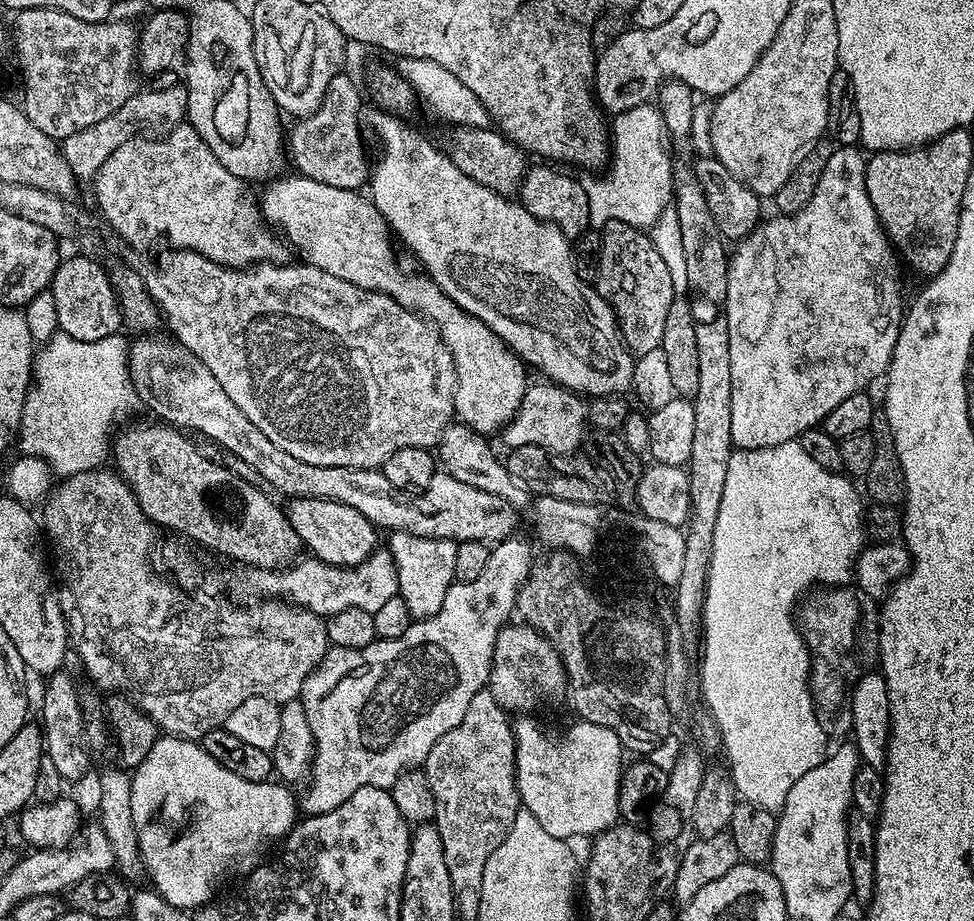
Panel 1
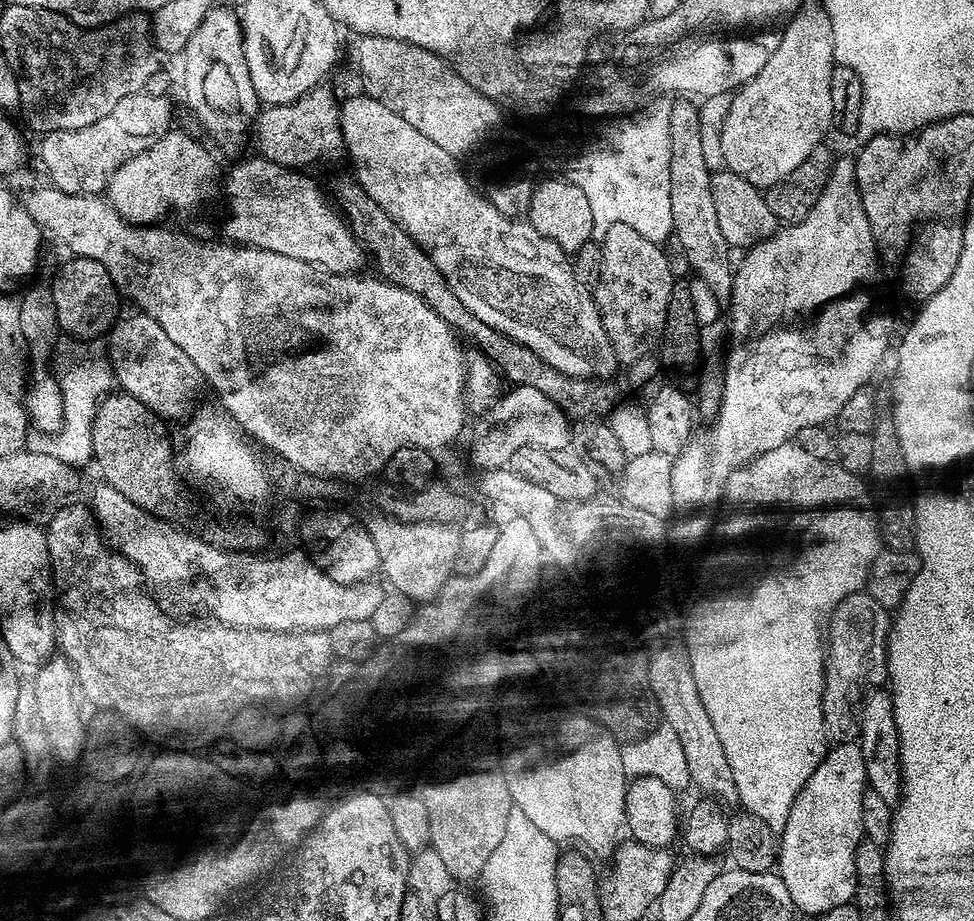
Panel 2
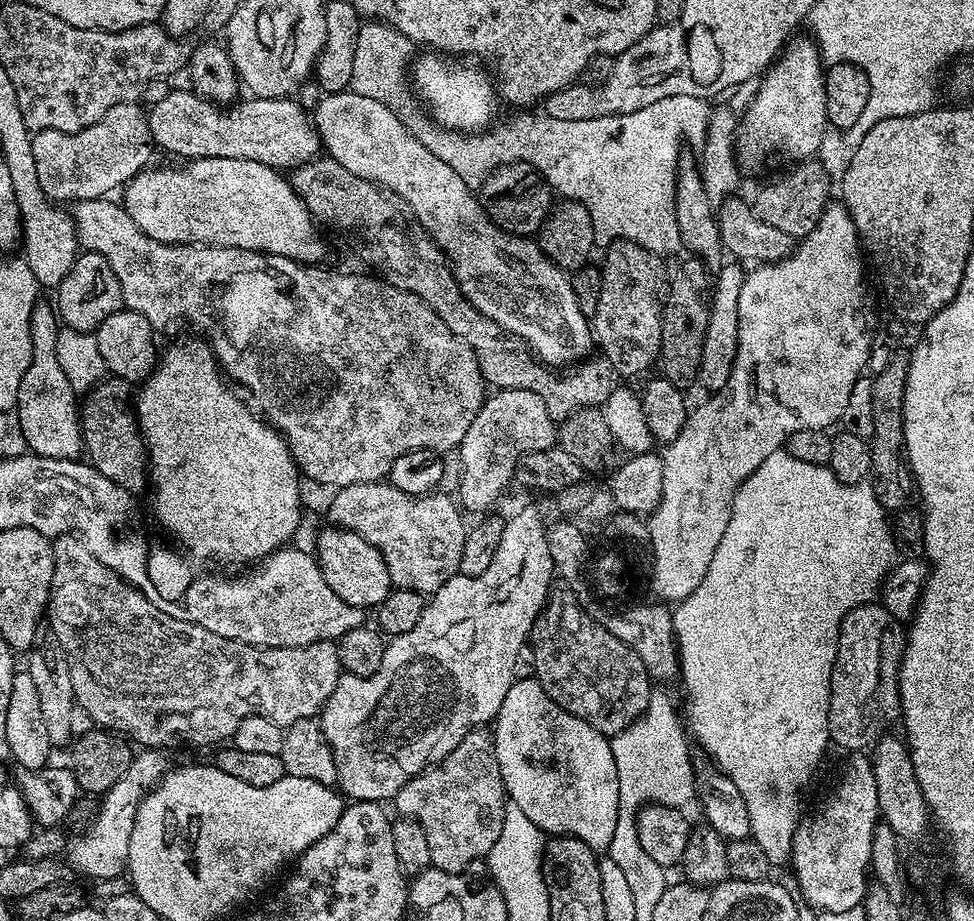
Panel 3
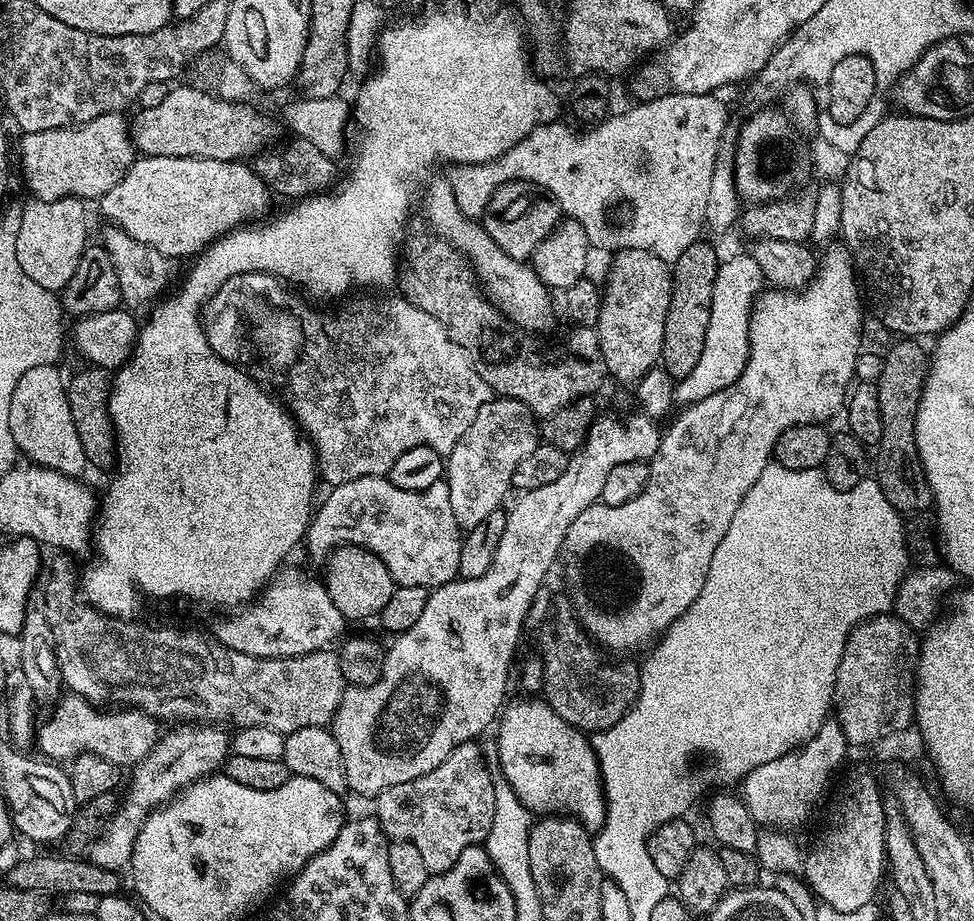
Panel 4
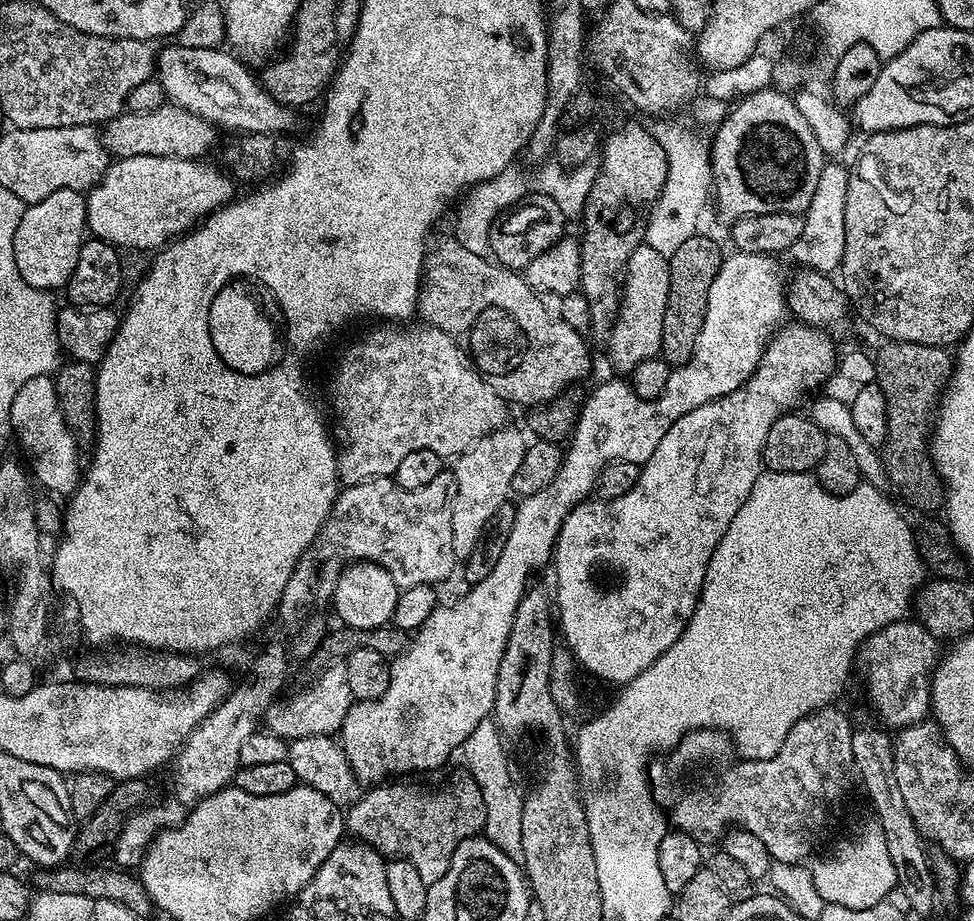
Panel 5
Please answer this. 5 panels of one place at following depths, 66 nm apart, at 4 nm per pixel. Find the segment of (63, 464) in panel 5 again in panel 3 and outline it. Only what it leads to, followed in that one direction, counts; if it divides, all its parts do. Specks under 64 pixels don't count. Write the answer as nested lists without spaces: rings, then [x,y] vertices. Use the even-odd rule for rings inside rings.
[[[44,298],[37,300],[31,310],[30,366],[22,374],[16,399],[19,426],[24,443],[33,455],[75,460],[83,451],[80,421],[76,413],[76,405],[74,406],[76,393],[70,386],[66,374],[63,373],[62,366],[58,363],[57,334],[60,329],[60,320],[53,303],[46,300]]]

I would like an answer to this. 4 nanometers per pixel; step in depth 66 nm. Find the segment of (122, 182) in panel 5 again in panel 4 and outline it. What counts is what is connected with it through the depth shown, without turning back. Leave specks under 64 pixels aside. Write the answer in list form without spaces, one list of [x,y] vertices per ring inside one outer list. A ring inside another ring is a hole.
[[[145,156],[133,160],[126,174],[105,196],[99,197],[100,212],[109,225],[121,228],[130,238],[154,246],[162,254],[193,257],[233,228],[256,222],[268,208],[270,189],[255,167],[240,160],[215,160],[193,156]]]

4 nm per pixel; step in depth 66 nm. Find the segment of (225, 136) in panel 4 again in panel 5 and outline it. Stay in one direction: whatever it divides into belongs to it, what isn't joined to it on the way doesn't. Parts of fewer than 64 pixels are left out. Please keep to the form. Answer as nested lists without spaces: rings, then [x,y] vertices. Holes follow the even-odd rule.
[[[165,102],[158,110],[150,110],[150,114],[138,114],[137,112],[123,111],[102,128],[102,139],[105,148],[113,157],[123,158],[125,156],[169,156],[170,158],[182,158],[183,160],[200,160],[208,152],[208,148],[215,149],[216,125],[190,114],[190,110],[179,108],[176,104]]]

